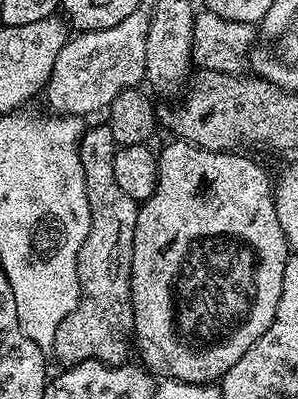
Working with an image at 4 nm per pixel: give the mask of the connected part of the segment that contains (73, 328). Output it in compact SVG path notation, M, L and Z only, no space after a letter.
M105 124L84 129L83 139L79 142L81 168L85 172L85 196L89 200L89 236L85 236L85 244L81 244L81 252L77 256L77 276L79 277L79 303L77 308L65 320L61 320L61 328L55 333L53 354L63 364L76 362L106 362L108 366L121 366L128 361L127 342L132 341L135 333L135 313L131 307L131 265L133 264L133 232L137 232L137 216L140 203L125 196L124 190L117 184L113 172L113 156L116 152L113 132Z

